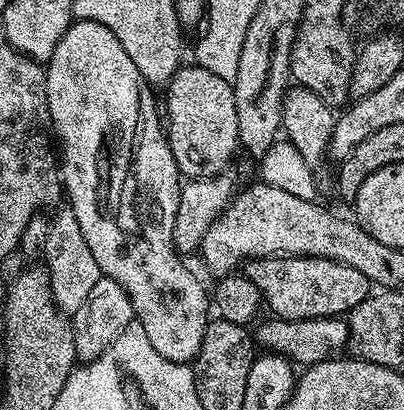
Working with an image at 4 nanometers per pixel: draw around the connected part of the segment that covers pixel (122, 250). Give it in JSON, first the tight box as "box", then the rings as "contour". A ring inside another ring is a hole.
{"box":[45,19,211,364],"contour":[[[78,19],[69,24],[59,45],[55,45],[55,53],[47,60],[45,84],[47,85],[47,105],[51,113],[55,139],[59,144],[59,170],[63,191],[67,196],[67,205],[78,218],[79,229],[82,230],[83,238],[87,241],[87,247],[91,249],[91,254],[95,257],[95,262],[101,270],[102,276],[111,281],[119,281],[119,285],[123,285],[133,305],[136,322],[143,325],[143,333],[147,333],[147,341],[151,341],[151,345],[155,349],[155,353],[159,353],[159,357],[172,363],[192,364],[203,345],[203,333],[211,321],[211,299],[207,294],[207,287],[205,291],[204,285],[189,272],[189,267],[185,264],[188,262],[183,261],[182,256],[178,255],[173,241],[175,215],[179,213],[183,176],[178,171],[177,162],[169,148],[166,128],[162,124],[161,127],[157,124],[159,103],[158,100],[157,103],[153,100],[154,88],[141,76],[139,69],[135,69],[135,61],[131,61],[131,57],[127,57],[127,49],[123,49],[123,45],[119,43],[119,37],[115,37],[115,33],[111,33],[111,29],[107,29],[107,25],[101,25],[99,21],[94,19]]]}

